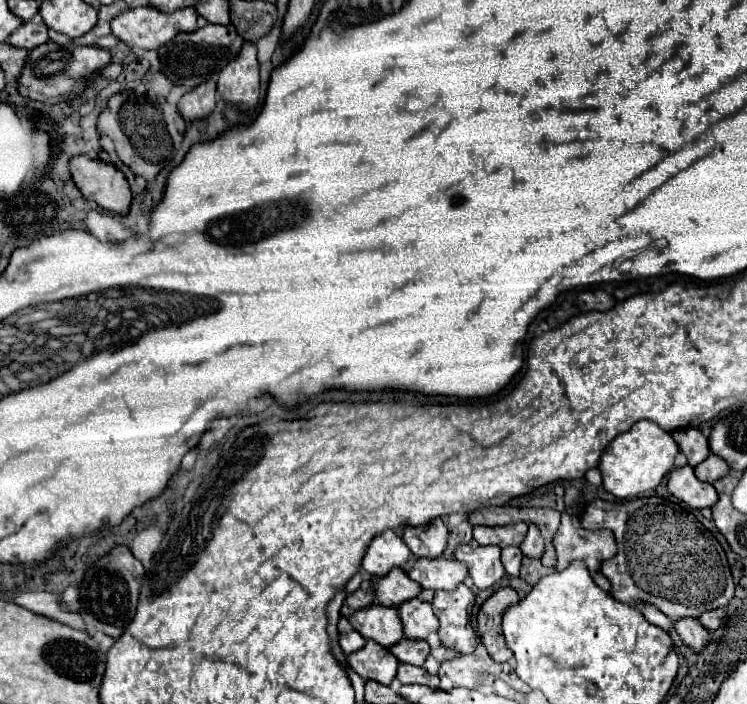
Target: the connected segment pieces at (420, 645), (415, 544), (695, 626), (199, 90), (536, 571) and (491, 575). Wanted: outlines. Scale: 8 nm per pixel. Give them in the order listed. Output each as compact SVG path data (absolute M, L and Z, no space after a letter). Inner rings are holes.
M402 639L398 641L398 645L394 645L392 655L398 657L404 663L412 663L412 665L422 665L424 659L430 653L430 647L426 641L412 641L412 639Z
M442 519L430 521L428 525L420 525L420 527L406 525L402 527L400 533L404 543L416 557L434 559L434 557L440 557L446 549L448 527L442 523Z
M684 617L684 619L676 621L674 629L682 637L682 641L686 645L690 645L694 651L704 649L704 645L708 645L708 641L710 641L710 631L704 629L698 623L698 619L694 619L694 617Z
M206 81L198 85L190 93L186 93L178 103L178 111L186 123L206 119L214 111L214 107L216 107L216 83L214 81Z
M524 557L522 559L522 567L520 567L520 577L526 581L526 583L530 583L530 585L534 585L540 577L544 577L546 575L546 567L544 565L536 565L536 559L532 559L532 557Z
M462 543L456 547L454 557L468 565L468 577L478 589L488 589L504 575L504 567L500 561L500 547Z

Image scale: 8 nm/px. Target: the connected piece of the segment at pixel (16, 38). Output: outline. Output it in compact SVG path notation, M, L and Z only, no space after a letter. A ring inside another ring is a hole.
M30 19L26 21L18 31L14 31L8 39L10 45L14 47L22 47L22 49L28 49L32 51L34 47L38 45L44 45L48 43L50 37L48 37L48 27L40 21L40 19Z

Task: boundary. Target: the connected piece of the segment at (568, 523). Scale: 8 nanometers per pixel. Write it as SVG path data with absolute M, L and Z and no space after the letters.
M562 513L562 523L554 537L554 547L556 547L556 567L552 567L552 569L564 569L572 559L580 559L588 565L590 571L598 571L602 561L616 555L616 541L614 541L614 535L610 529L586 531L584 527L580 527L578 517L572 517L568 513Z

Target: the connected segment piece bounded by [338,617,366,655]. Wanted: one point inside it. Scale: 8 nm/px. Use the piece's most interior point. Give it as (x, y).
(350, 640)

